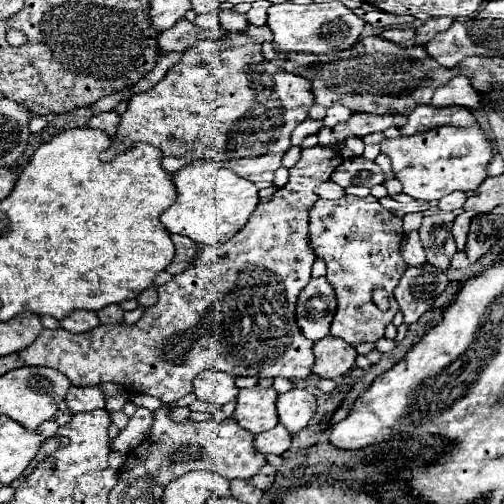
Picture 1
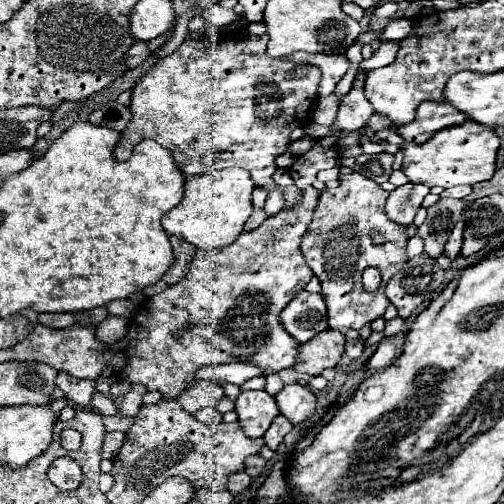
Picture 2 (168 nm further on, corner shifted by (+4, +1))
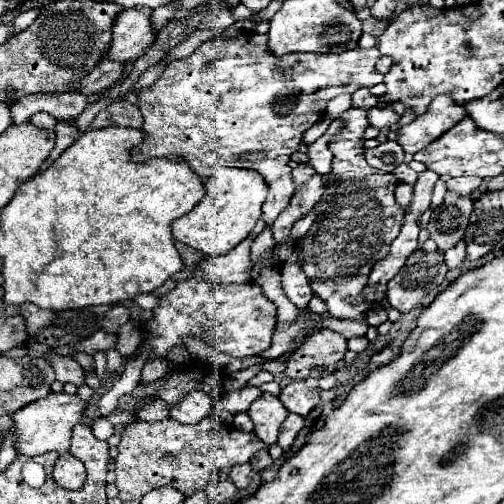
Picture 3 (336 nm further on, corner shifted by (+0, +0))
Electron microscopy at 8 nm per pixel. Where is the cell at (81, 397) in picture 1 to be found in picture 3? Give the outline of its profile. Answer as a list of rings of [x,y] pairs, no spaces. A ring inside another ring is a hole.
[[[47,353],[45,355],[47,361],[51,363],[51,367],[55,369],[55,375],[57,375],[57,381],[61,381],[63,385],[65,383],[73,383],[77,387],[81,387],[85,383],[85,373],[83,369],[79,367],[79,363],[75,363],[73,357],[61,357],[61,355],[53,355],[53,353]]]

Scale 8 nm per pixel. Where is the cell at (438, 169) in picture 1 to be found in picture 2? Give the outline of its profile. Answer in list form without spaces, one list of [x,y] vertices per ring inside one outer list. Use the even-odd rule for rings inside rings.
[[[465,120],[459,126],[439,130],[425,144],[403,144],[403,172],[413,184],[425,184],[429,188],[453,188],[461,184],[477,184],[489,180],[495,172],[495,156],[499,150],[499,136],[493,128],[479,122]]]

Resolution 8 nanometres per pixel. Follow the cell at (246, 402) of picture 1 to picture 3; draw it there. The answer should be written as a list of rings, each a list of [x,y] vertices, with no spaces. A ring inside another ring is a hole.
[[[263,393],[249,407],[249,417],[255,423],[255,435],[265,445],[277,443],[281,423],[285,421],[287,415],[289,411],[285,409],[285,405],[275,395],[269,395],[269,393]]]

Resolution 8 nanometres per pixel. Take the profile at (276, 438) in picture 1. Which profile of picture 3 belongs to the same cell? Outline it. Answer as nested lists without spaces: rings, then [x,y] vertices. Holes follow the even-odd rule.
[[[289,413],[289,417],[285,419],[285,423],[281,427],[281,435],[279,435],[279,441],[277,443],[287,451],[293,445],[295,437],[299,435],[299,431],[303,429],[303,425],[305,425],[305,419],[301,415]]]

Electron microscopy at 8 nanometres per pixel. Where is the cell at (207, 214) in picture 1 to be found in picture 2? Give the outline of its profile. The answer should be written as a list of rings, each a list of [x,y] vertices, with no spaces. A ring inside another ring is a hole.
[[[225,168],[207,172],[201,176],[191,176],[185,180],[185,194],[179,206],[171,208],[163,214],[161,224],[167,234],[181,236],[189,244],[205,250],[223,248],[235,242],[235,238],[243,232],[247,218],[251,216],[251,192],[255,184],[247,170],[239,168]]]

